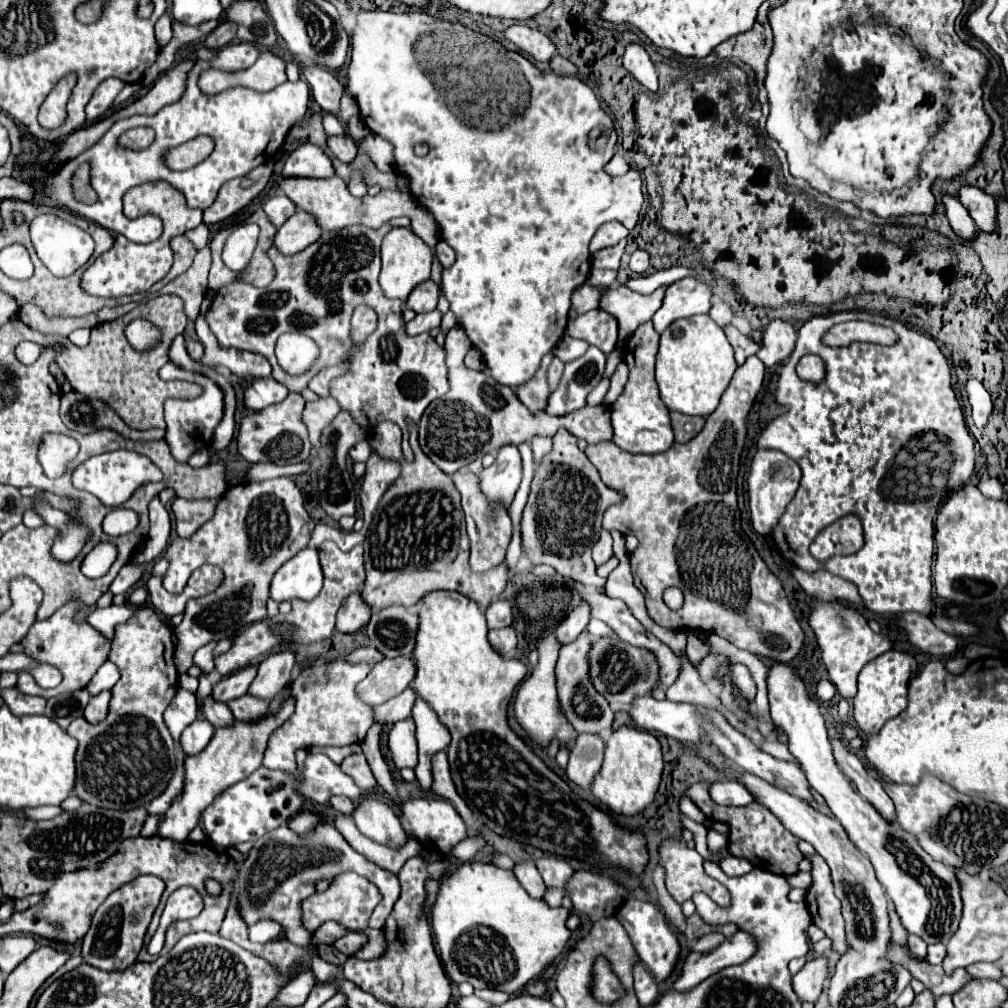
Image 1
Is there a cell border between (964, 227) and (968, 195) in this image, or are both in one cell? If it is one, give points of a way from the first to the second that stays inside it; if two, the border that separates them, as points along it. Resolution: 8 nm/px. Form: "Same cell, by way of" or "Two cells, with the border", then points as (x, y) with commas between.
Two cells, with the border (957, 197), (959, 202), (969, 211), (976, 227)

